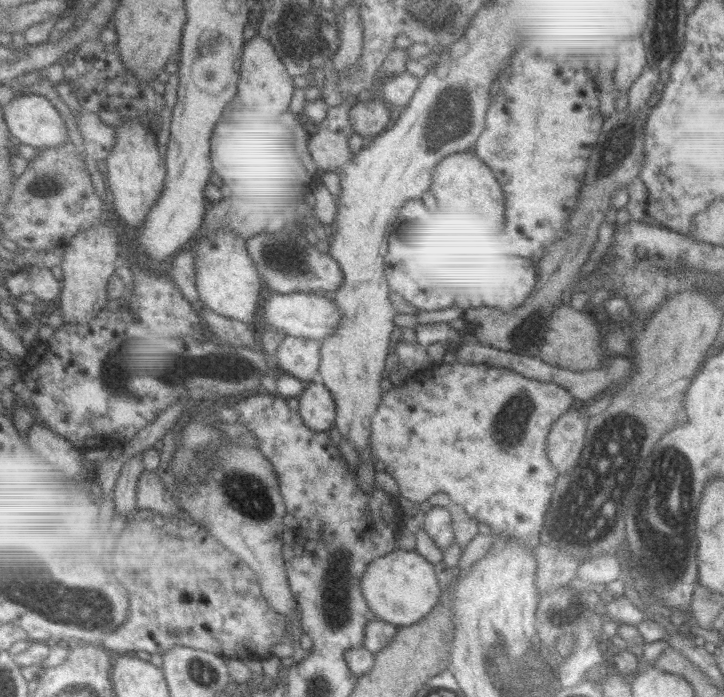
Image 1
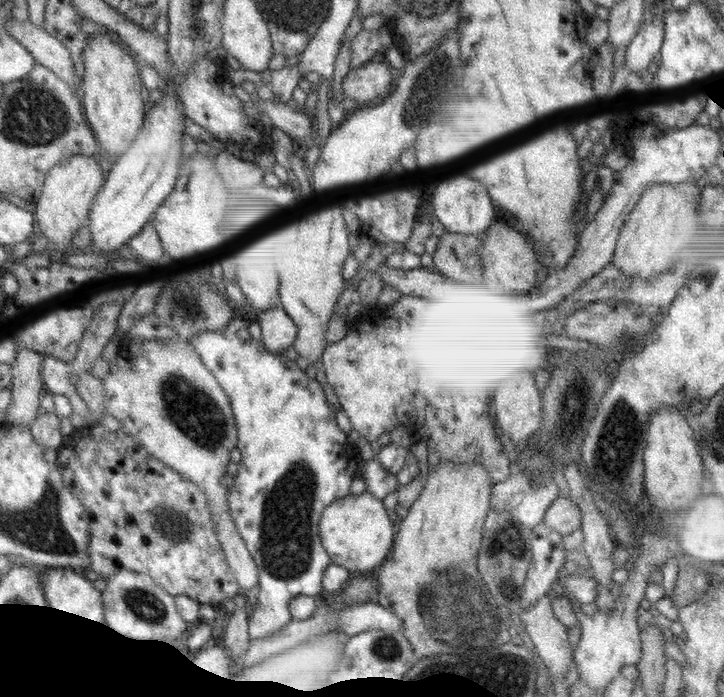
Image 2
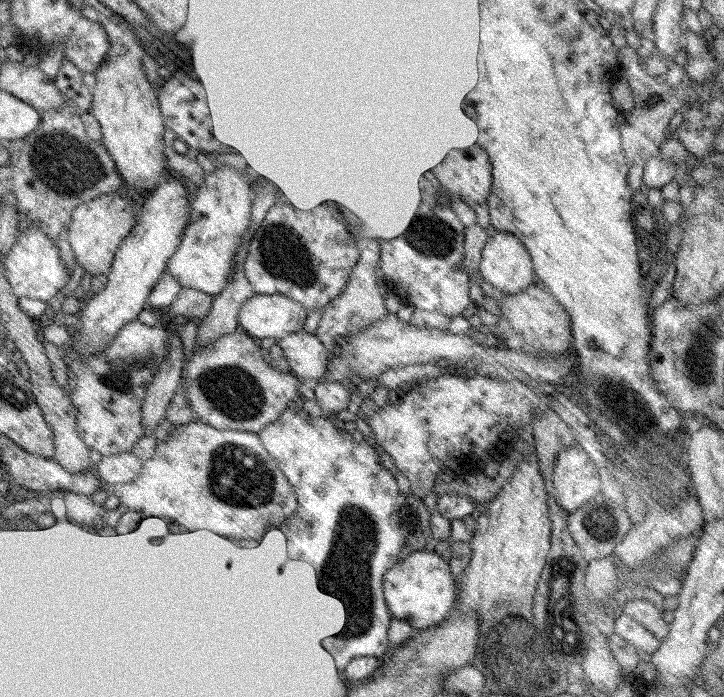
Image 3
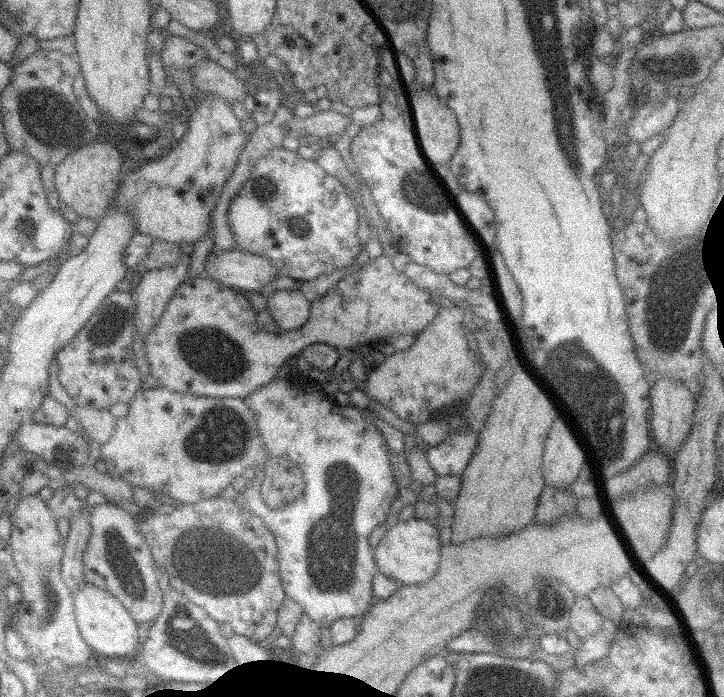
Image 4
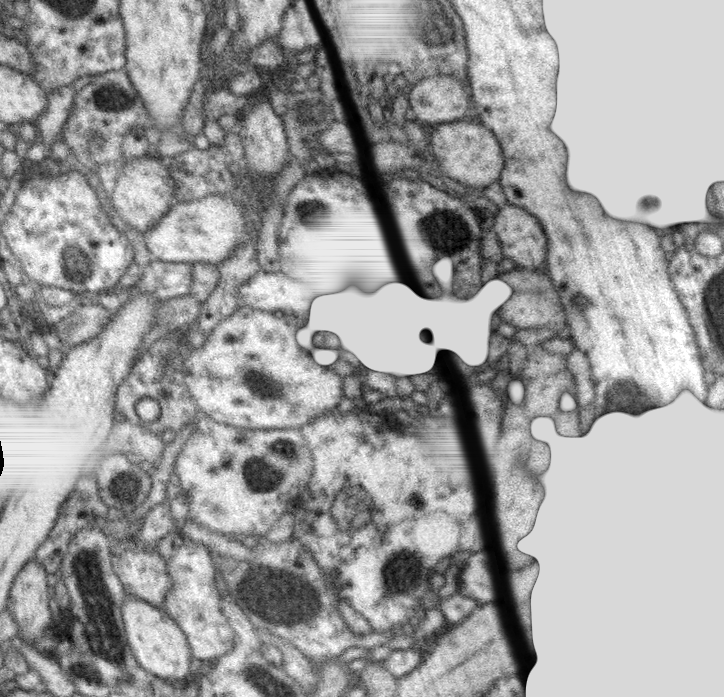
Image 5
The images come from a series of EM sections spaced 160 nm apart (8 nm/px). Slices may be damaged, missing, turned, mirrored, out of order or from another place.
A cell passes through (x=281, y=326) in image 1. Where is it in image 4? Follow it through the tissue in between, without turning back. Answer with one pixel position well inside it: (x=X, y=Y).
(x=242, y=272)

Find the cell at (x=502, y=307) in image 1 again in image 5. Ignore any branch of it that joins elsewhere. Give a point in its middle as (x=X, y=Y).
(x=523, y=241)

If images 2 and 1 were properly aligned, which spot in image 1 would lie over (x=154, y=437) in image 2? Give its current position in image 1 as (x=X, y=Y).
(x=207, y=514)

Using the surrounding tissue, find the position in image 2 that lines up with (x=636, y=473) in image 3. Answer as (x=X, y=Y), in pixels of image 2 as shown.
(x=587, y=427)

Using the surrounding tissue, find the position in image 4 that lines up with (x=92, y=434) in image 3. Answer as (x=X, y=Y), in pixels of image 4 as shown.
(x=74, y=395)

